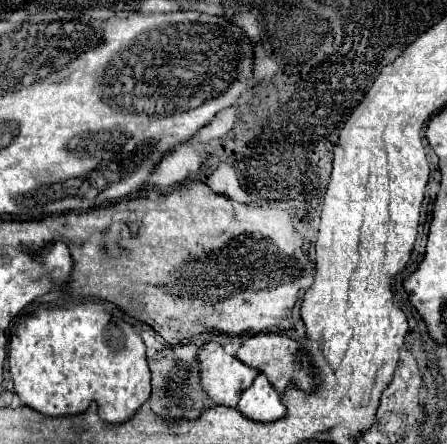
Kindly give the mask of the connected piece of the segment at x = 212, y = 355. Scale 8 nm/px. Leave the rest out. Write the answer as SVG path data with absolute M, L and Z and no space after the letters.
M215 341L199 349L199 371L201 389L217 405L235 407L241 393L257 377L257 369L249 369L235 357L227 355Z

